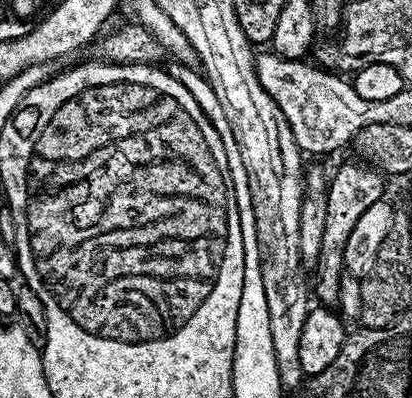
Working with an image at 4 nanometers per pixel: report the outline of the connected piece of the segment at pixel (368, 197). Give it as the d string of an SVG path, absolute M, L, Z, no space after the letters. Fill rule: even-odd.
M357 160L342 165L329 178L326 186L326 214L324 215L324 243L320 247L318 263L313 270L312 297L319 306L334 307L340 299L340 283L344 276L344 251L348 235L360 223L364 211L368 211L377 201L383 200L387 178L375 166L359 163Z

